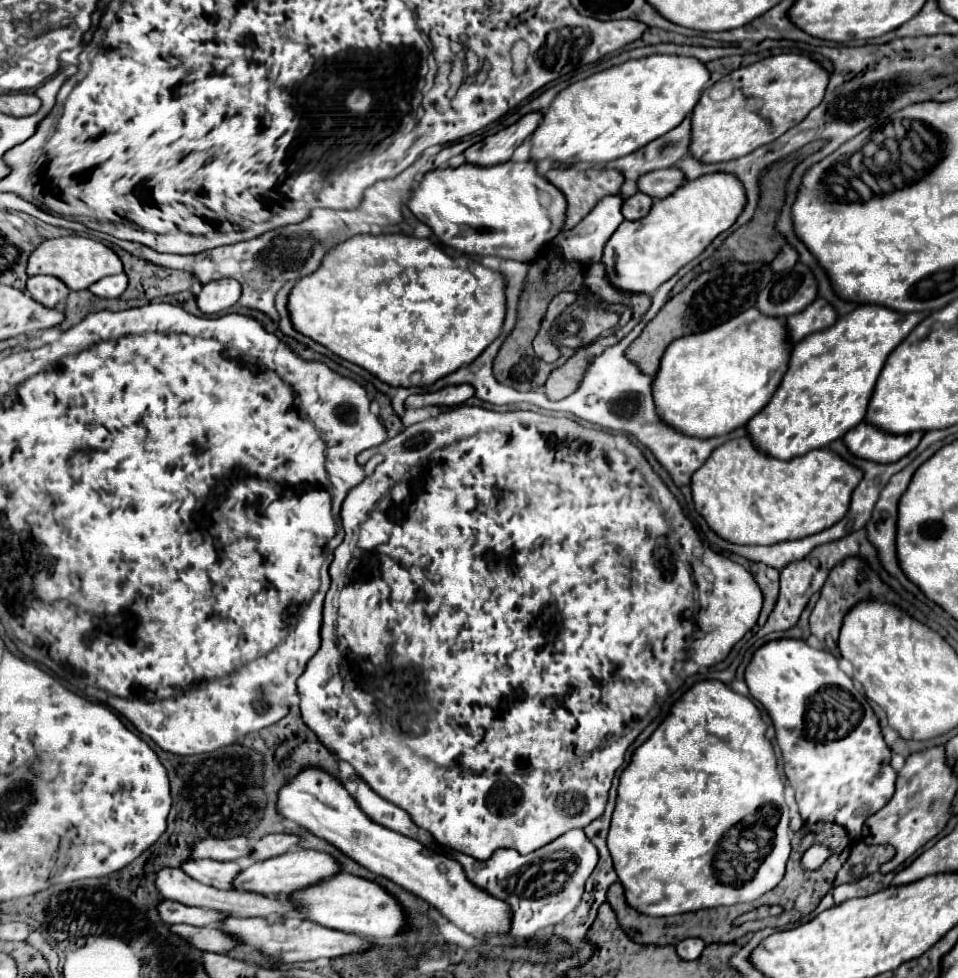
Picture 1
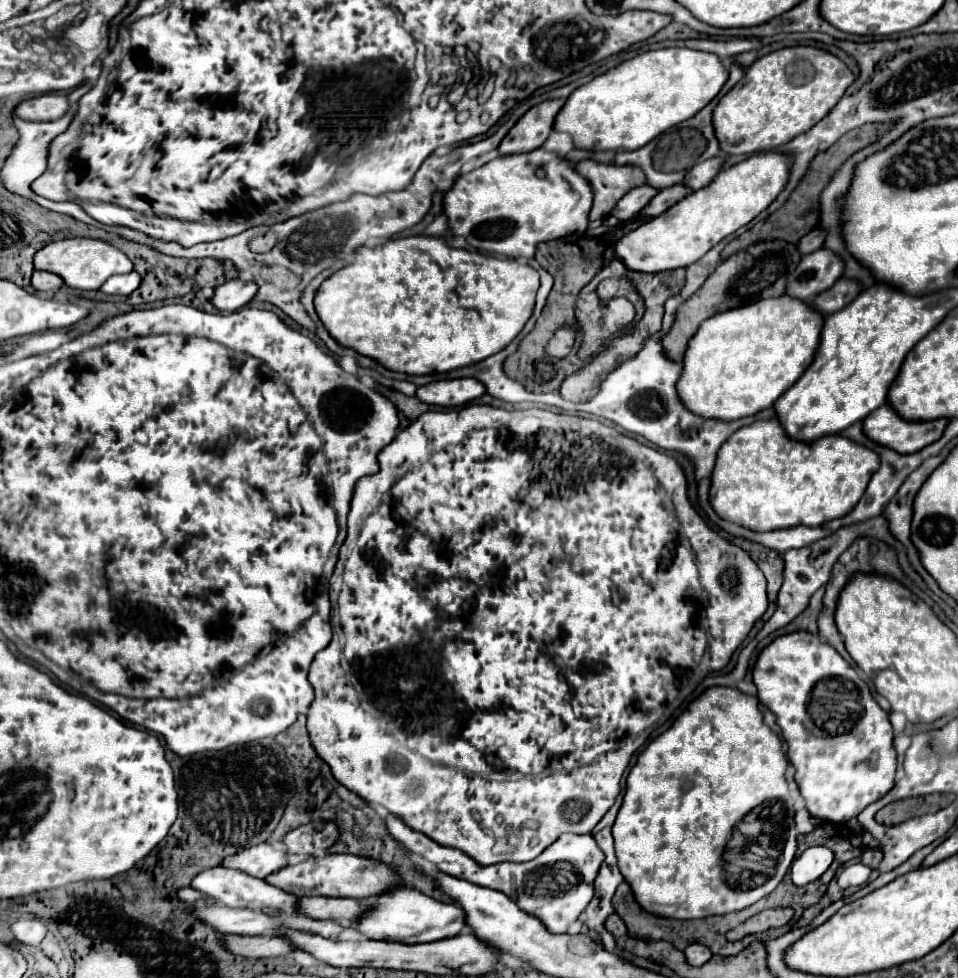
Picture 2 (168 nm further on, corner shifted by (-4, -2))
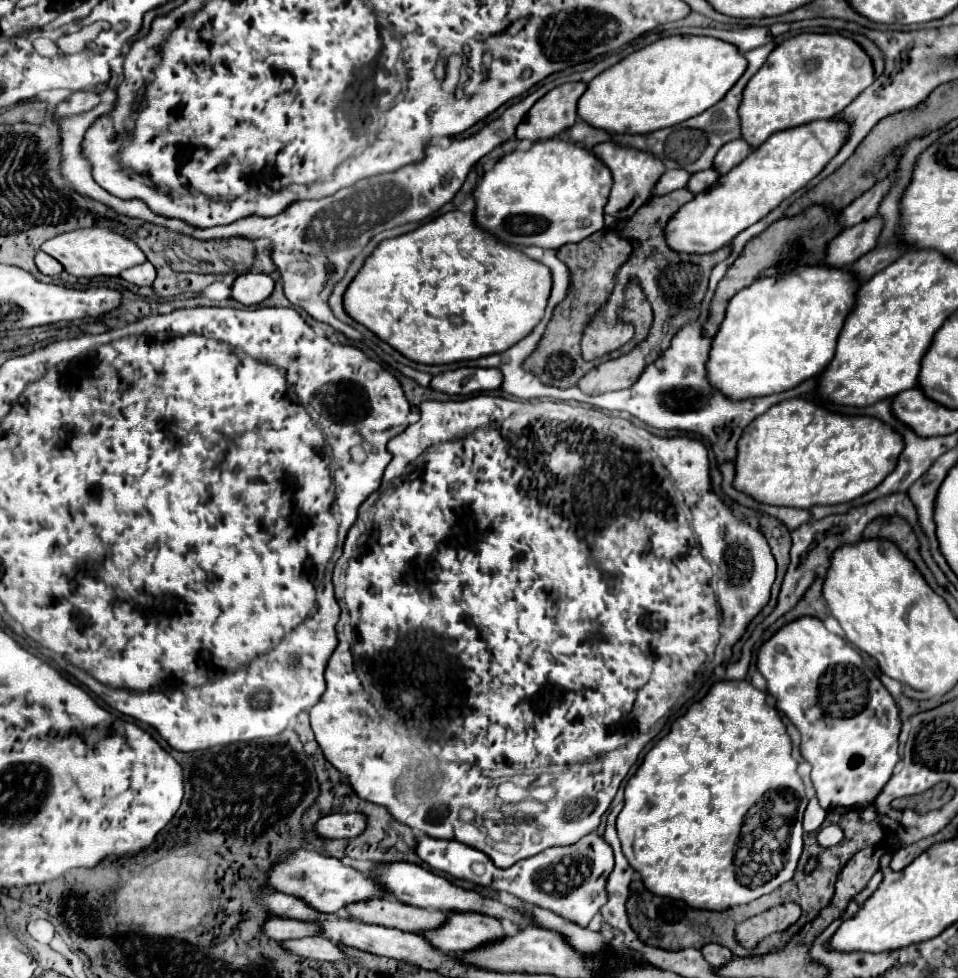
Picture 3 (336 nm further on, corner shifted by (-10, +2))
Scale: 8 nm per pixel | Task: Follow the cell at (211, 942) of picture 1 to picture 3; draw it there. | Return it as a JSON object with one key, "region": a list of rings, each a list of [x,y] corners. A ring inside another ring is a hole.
{"region":[[[305,936],[303,940],[283,940],[279,942],[281,948],[287,948],[287,952],[303,956],[303,958],[315,958],[315,960],[327,960],[327,962],[335,962],[341,960],[343,954],[339,952],[337,944],[333,944],[327,938],[321,936]]]}

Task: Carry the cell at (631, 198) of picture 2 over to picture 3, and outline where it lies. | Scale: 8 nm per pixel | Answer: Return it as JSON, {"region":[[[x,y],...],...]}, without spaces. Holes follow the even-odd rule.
{"region":[[[675,168],[675,170],[667,170],[657,182],[655,182],[655,188],[653,188],[653,196],[663,196],[663,192],[673,192],[673,190],[679,190],[687,184],[689,180],[689,174],[681,168]]]}

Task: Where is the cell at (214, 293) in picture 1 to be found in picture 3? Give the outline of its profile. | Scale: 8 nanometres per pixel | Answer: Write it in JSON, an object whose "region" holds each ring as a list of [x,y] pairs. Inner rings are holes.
{"region":[[[247,272],[237,276],[231,286],[231,298],[243,306],[255,306],[273,292],[273,280],[263,272]]]}

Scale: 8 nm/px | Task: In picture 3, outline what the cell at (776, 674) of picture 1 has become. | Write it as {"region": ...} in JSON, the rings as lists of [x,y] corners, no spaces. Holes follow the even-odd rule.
{"region":[[[803,616],[775,632],[757,652],[757,668],[767,680],[767,690],[777,698],[781,710],[801,734],[801,756],[811,764],[811,782],[825,810],[835,806],[869,806],[893,776],[899,760],[897,738],[901,716],[891,694],[867,668],[857,650],[837,634],[831,634],[819,618]]]}

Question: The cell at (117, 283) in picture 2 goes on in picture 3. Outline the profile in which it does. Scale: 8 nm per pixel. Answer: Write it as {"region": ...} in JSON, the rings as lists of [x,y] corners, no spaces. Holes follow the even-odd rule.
{"region":[[[145,262],[145,264],[139,264],[139,266],[123,270],[119,276],[123,280],[135,284],[135,286],[151,286],[153,280],[155,280],[155,268],[153,268],[151,262]]]}

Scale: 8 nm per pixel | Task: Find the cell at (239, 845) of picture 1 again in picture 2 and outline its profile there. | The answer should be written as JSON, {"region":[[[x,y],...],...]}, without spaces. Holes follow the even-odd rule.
{"region":[[[257,844],[253,848],[247,848],[245,852],[239,852],[237,856],[231,856],[229,860],[225,860],[225,866],[237,868],[249,876],[265,880],[269,874],[287,866],[287,854],[285,854],[285,850],[273,848],[271,844]]]}

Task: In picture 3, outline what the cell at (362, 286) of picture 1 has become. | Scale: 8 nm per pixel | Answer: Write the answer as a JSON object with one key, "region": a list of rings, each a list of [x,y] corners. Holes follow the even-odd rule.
{"region":[[[453,210],[421,224],[413,232],[383,240],[347,286],[343,310],[413,362],[453,364],[503,352],[523,340],[543,318],[549,292],[551,274],[547,266],[495,242],[485,230],[475,226],[473,214]],[[451,316],[461,316],[463,324],[451,324]]]}

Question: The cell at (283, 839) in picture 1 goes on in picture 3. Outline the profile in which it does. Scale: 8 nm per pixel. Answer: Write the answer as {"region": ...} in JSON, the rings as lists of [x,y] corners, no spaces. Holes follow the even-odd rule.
{"region":[[[329,814],[315,824],[315,832],[327,840],[355,838],[365,830],[365,818],[361,814]]]}

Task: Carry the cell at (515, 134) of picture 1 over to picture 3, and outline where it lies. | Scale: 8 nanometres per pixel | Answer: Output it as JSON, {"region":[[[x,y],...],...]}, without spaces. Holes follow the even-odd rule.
{"region":[[[561,84],[547,92],[539,102],[533,104],[527,118],[519,124],[515,136],[517,140],[547,140],[555,138],[561,130],[573,126],[577,114],[575,106],[579,96],[585,92],[587,84]]]}

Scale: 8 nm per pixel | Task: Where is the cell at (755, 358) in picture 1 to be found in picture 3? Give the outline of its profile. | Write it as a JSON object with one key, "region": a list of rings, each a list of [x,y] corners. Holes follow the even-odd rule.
{"region":[[[823,264],[799,266],[789,274],[761,278],[749,288],[743,288],[731,298],[731,304],[727,304],[727,316],[711,342],[707,360],[707,378],[711,380],[711,386],[729,400],[749,400],[791,390],[819,374],[835,354],[837,336],[853,306],[857,288],[857,280],[847,270],[835,270]]]}

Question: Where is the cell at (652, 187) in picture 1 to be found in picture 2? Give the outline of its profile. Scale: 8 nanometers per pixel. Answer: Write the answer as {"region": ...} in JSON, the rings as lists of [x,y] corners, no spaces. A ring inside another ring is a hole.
{"region":[[[713,156],[701,164],[695,164],[689,170],[689,176],[685,176],[683,184],[689,186],[691,190],[699,190],[699,188],[707,186],[717,176],[717,172],[725,166],[725,160],[727,160],[727,156]]]}

